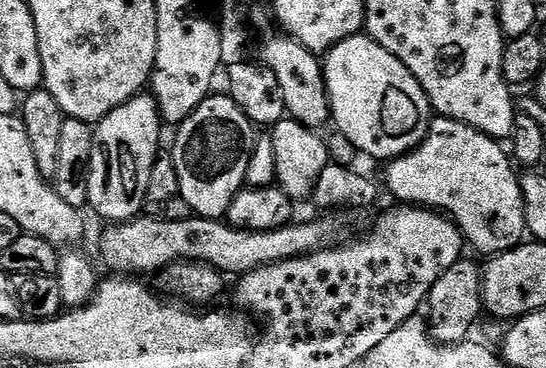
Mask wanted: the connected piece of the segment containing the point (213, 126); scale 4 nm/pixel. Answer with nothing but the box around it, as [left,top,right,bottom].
[173,96,253,220]

